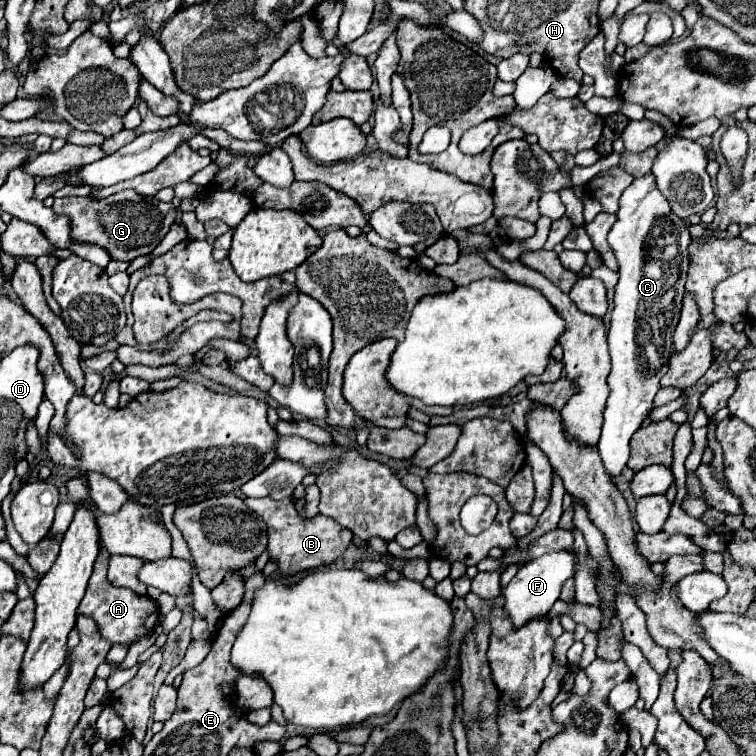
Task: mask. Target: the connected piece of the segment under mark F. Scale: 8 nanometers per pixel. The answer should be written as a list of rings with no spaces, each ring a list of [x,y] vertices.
[[[571,550],[547,552],[537,560],[525,562],[519,568],[517,576],[505,588],[505,610],[509,612],[513,624],[523,626],[525,620],[547,614],[551,610],[551,606],[555,604],[555,600],[559,598],[563,584],[569,578],[573,578],[573,568],[575,568],[575,554]]]

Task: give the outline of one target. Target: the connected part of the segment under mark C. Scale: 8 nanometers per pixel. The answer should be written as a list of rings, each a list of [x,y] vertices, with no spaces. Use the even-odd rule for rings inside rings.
[[[649,172],[641,178],[635,178],[631,186],[621,194],[617,222],[609,230],[607,236],[609,246],[615,252],[619,264],[619,282],[615,286],[615,310],[611,314],[611,328],[609,328],[609,352],[611,352],[611,374],[607,378],[609,384],[609,398],[605,408],[605,424],[599,438],[601,450],[599,456],[611,480],[615,482],[621,476],[623,468],[629,460],[629,440],[633,432],[641,426],[645,414],[653,406],[655,394],[661,390],[661,378],[669,370],[669,358],[673,354],[673,330],[679,322],[681,300],[685,294],[685,280],[687,280],[687,266],[689,266],[689,252],[687,246],[691,242],[689,230],[685,220],[679,216],[671,216],[671,206],[667,198],[657,190],[655,176]]]

